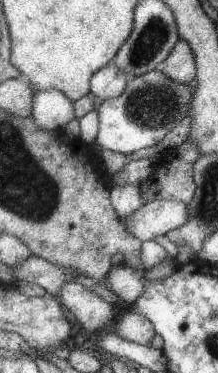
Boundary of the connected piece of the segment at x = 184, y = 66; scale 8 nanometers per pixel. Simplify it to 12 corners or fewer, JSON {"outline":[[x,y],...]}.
{"outline":[[180,38],[159,72],[175,83],[193,84],[198,57]]}

